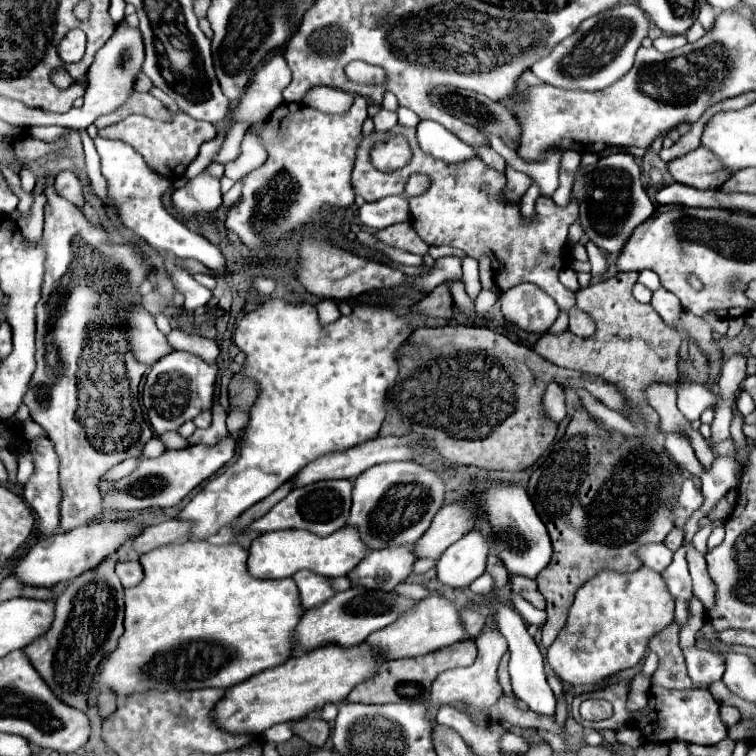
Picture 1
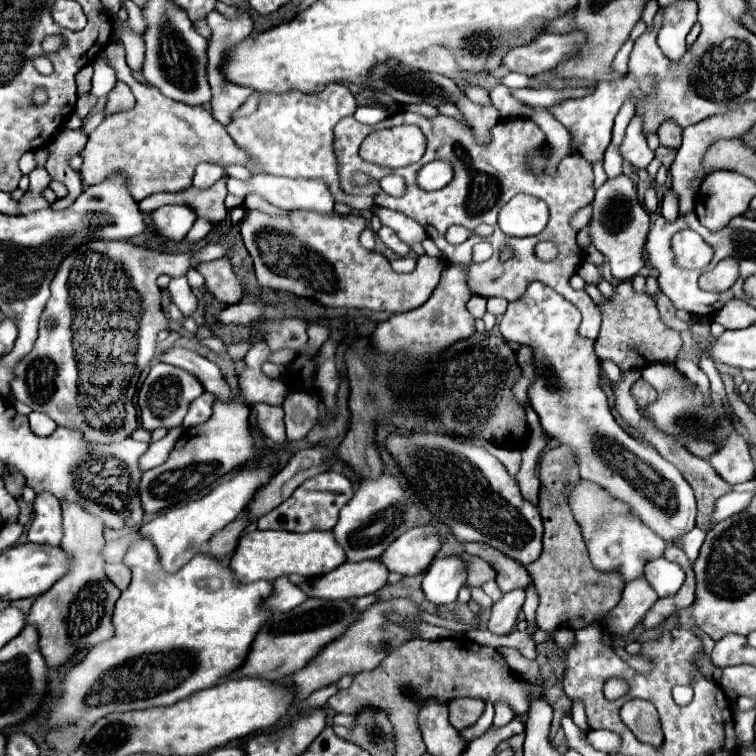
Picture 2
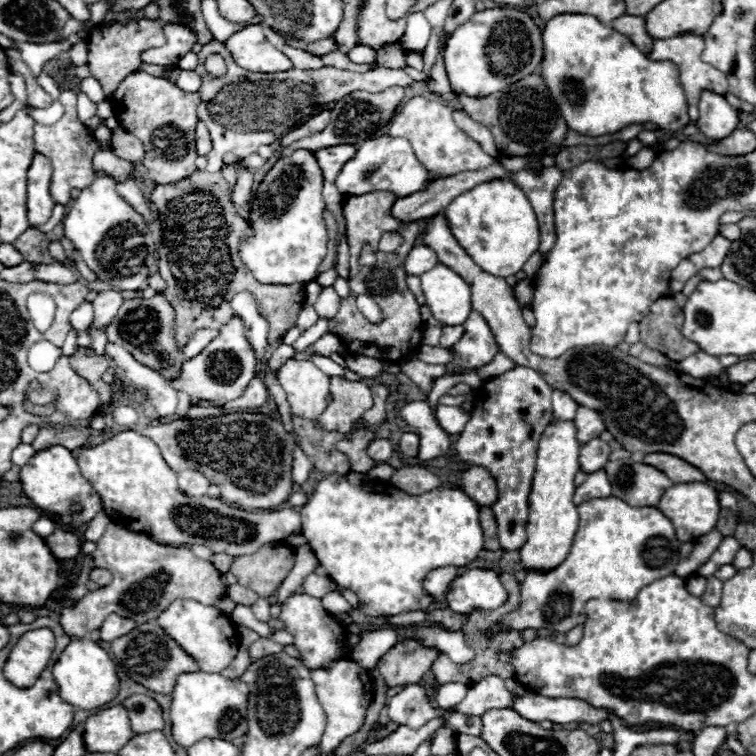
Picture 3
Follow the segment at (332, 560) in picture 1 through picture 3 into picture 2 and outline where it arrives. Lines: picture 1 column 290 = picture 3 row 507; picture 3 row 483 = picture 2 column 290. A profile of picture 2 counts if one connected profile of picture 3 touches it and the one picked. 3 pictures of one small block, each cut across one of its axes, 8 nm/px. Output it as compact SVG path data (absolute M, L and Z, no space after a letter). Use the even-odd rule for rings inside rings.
M252 530L244 534L230 560L230 568L238 582L250 584L256 580L276 580L288 574L300 574L306 578L322 576L344 562L344 550L336 544L332 532L286 532L285 530Z

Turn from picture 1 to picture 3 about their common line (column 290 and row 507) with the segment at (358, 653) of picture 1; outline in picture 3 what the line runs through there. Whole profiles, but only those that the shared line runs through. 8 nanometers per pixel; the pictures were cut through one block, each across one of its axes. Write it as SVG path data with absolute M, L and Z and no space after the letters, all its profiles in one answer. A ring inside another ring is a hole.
M702 482L676 484L676 486L668 488L662 494L660 504L656 504L656 506L658 506L658 510L662 510L666 514L666 518L670 518L680 542L694 542L696 538L714 530L714 526L718 522L718 512L720 512L716 488L710 484L702 484Z

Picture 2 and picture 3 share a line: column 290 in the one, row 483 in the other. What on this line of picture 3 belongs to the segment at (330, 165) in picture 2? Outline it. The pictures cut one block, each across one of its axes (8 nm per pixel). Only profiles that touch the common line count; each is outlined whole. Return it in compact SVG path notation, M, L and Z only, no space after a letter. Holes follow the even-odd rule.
M132 430L118 432L116 436L112 436L110 440L102 442L94 448L84 448L80 452L80 456L76 456L76 460L78 460L82 476L94 486L94 490L98 490L104 512L110 518L114 522L126 522L126 524L122 524L126 528L150 534L152 540L160 542L160 544L176 544L176 546L178 544L204 544L214 552L224 552L230 556L244 556L244 554L254 554L254 552L258 552L258 548L262 548L270 542L278 542L278 540L290 536L292 532L300 532L300 526L302 526L300 514L294 512L292 508L286 508L280 512L252 514L252 512L244 512L238 508L230 508L222 500L209 496L199 498L188 496L186 492L180 490L178 474L174 470L170 470L170 466L164 462L158 446L150 438L140 436L138 432L132 432Z

